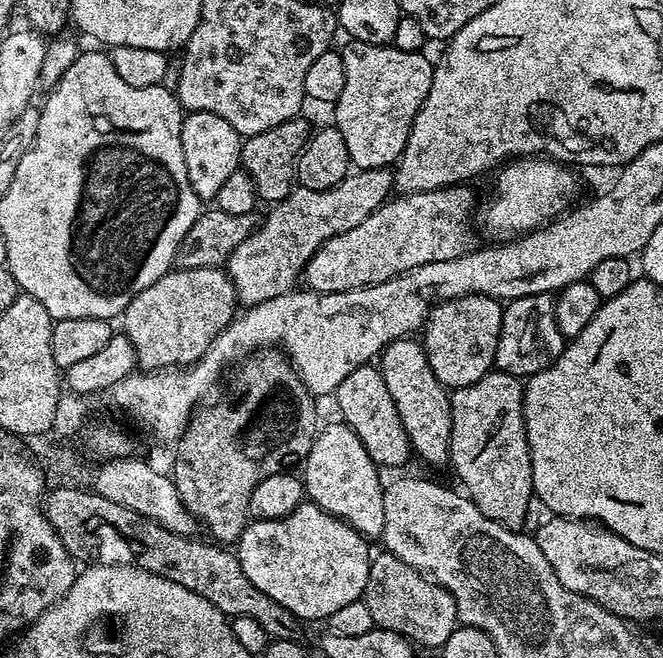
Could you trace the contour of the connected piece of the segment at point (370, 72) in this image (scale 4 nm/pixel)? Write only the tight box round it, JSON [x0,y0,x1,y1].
[334,39,434,169]

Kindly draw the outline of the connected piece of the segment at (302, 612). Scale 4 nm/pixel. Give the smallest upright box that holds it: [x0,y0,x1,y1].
[238,502,372,622]

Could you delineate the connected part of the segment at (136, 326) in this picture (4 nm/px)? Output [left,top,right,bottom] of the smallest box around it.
[122,267,237,370]

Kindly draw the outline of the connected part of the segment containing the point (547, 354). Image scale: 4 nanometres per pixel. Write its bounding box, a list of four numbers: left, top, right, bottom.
[495,292,566,378]

